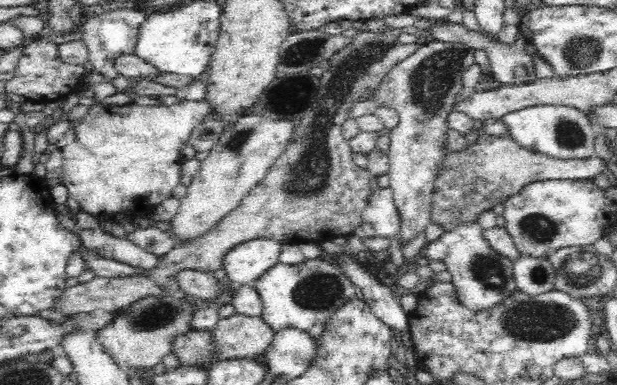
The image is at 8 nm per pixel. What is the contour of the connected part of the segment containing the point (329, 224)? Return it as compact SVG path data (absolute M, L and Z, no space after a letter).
M359 30L353 37L352 40L354 42L351 42L351 44L346 48L342 48L339 52L336 52L332 58L330 58L330 68L332 66L332 70L330 72L326 72L324 76L322 76L322 86L320 86L320 90L318 90L318 100L310 106L310 108L306 108L306 112L304 112L304 116L302 116L302 120L298 122L298 126L294 128L294 132L292 132L291 135L291 141L288 141L286 143L286 146L284 147L284 150L273 160L273 165L270 166L270 168L266 171L265 177L260 180L260 182L257 182L249 191L248 194L238 203L237 207L234 207L233 211L230 211L212 230L210 230L209 233L204 234L204 236L200 238L196 238L196 240L193 240L192 242L188 242L188 244L184 246L174 246L174 248L170 249L166 254L163 254L158 259L158 262L156 263L156 266L153 266L150 268L150 270L146 272L140 272L140 274L132 274L127 275L122 278L97 278L95 277L93 280L90 280L89 282L84 283L78 283L75 286L71 286L66 288L64 290L64 294L57 300L56 304L54 305L54 308L51 310L58 310L64 316L79 312L92 312L93 310L116 310L119 308L128 308L131 303L134 303L141 298L146 298L153 296L154 298L158 298L158 296L162 297L169 297L169 296L176 296L179 297L181 295L179 290L179 284L178 284L178 276L185 271L198 271L198 272L204 272L206 274L210 274L214 276L214 273L222 269L222 264L224 264L224 258L226 254L230 252L235 246L238 246L238 244L242 244L242 242L246 242L247 240L254 240L255 238L273 238L278 239L284 243L286 242L304 242L304 241L312 241L316 242L317 244L320 244L324 242L324 240L332 240L333 238L336 238L336 236L344 236L348 237L349 234L354 233L354 229L363 222L362 213L363 210L366 208L366 205L368 204L370 195L375 191L378 190L378 179L379 177L374 176L368 169L365 167L357 167L356 164L352 161L353 150L351 149L351 146L349 145L349 142L346 141L343 138L343 135L341 134L342 126L344 125L344 122L348 119L348 111L350 106L352 104L356 104L357 102L364 102L368 100L369 96L368 93L374 88L376 88L380 83L381 80L390 72L392 69L394 69L398 64L401 64L404 62L404 60L407 60L410 56L413 56L420 48L421 44L418 44L418 42L415 42L413 44L400 44L399 41L397 41L397 37L392 35L390 32L384 32L384 33L374 33L370 31L361 31Z

